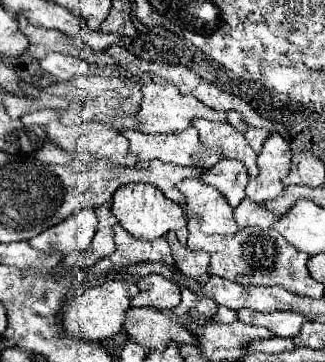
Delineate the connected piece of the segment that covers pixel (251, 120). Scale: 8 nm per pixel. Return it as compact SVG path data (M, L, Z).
M238 97L238 109L232 109L232 111L238 111L238 113L242 113L242 117L244 117L244 121L248 123L248 125L252 125L252 127L266 127L268 131L278 131L280 135L286 135L286 129L282 127L282 125L278 125L278 123L270 123L268 119L262 119L246 101L242 101L240 97Z

